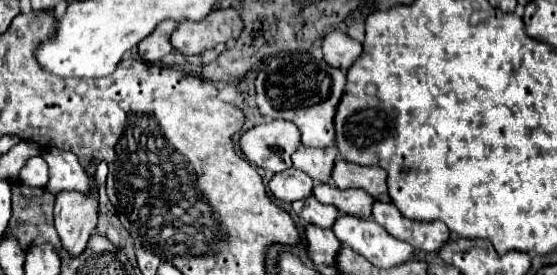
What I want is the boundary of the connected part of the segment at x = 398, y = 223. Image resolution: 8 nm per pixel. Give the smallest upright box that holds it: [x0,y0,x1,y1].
[373,201,449,251]

